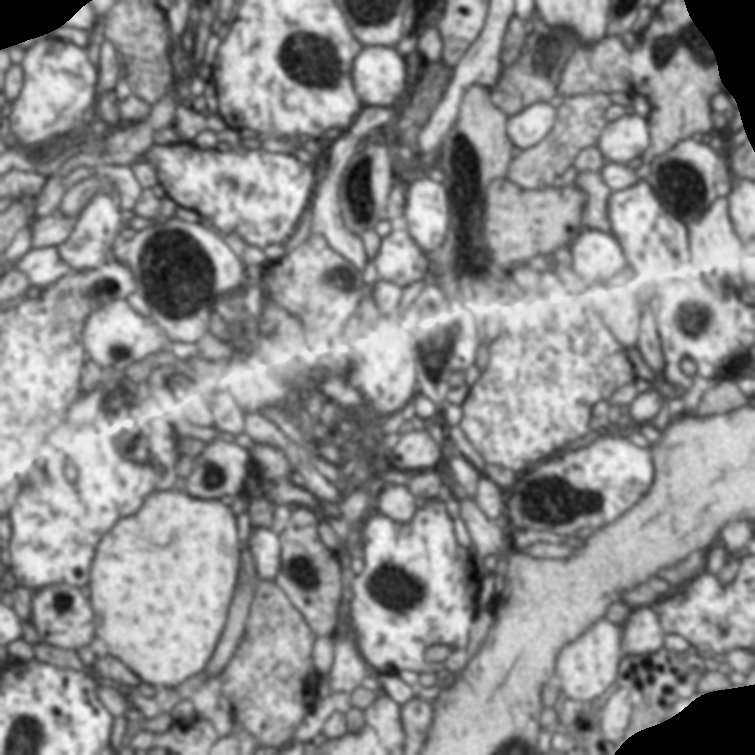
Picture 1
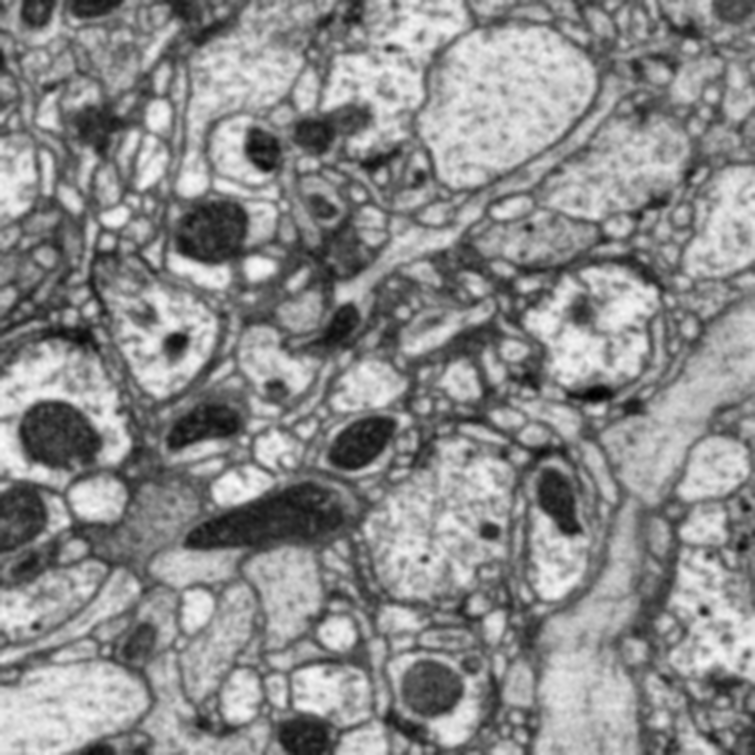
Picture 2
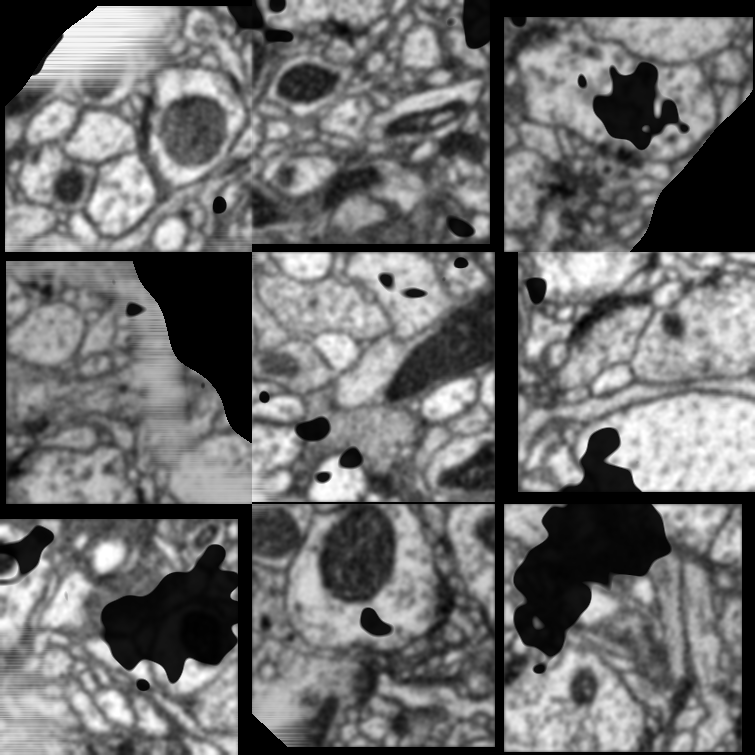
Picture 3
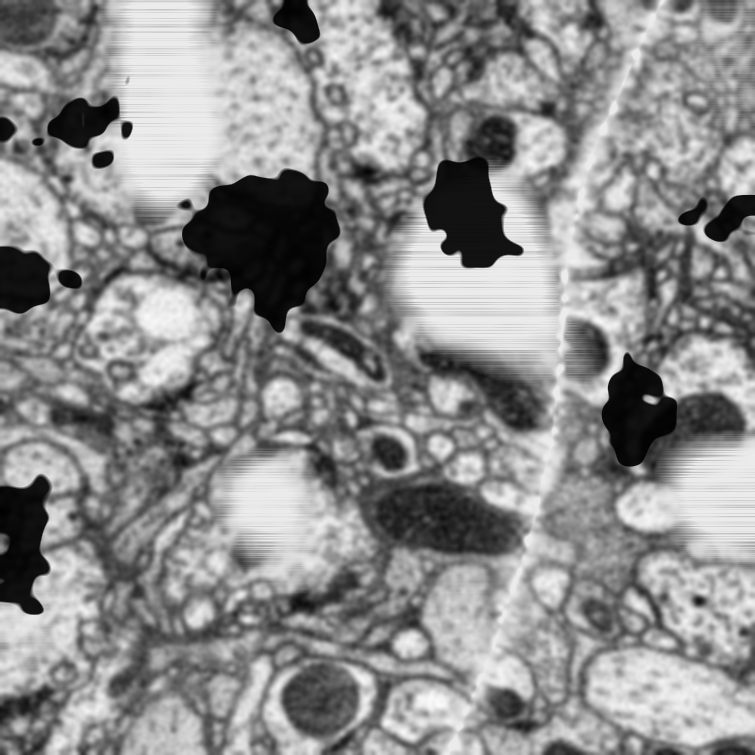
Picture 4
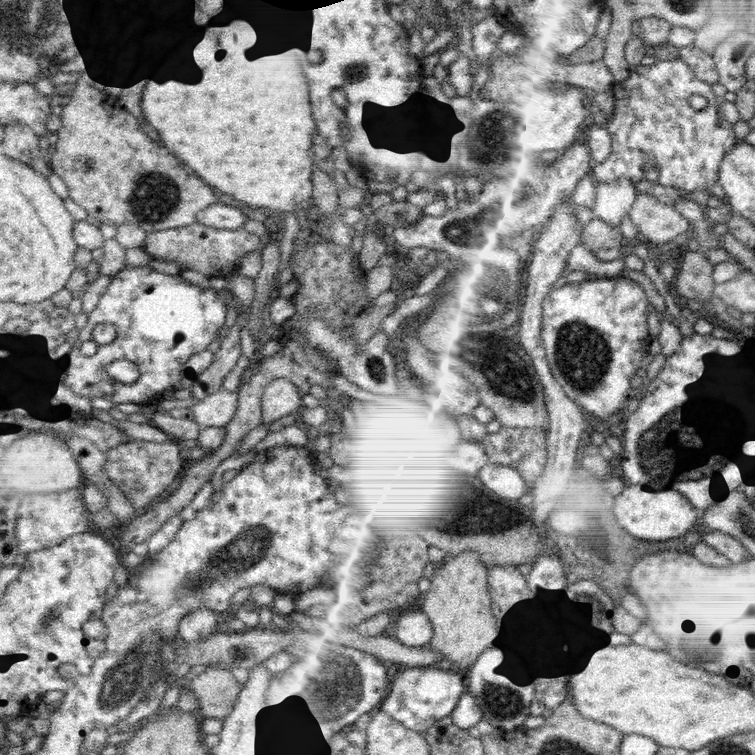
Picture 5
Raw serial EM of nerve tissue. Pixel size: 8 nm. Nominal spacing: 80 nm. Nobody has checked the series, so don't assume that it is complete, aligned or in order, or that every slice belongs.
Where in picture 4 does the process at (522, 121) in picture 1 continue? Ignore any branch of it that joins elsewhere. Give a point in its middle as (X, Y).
(553, 583)

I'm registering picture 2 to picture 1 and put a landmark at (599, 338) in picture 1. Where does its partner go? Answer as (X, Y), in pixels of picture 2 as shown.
(416, 592)

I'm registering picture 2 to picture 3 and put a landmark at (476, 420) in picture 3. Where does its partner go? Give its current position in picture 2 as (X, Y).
(244, 452)

